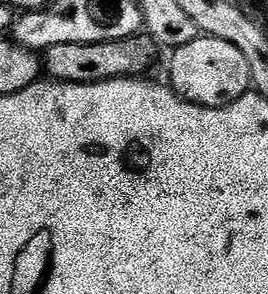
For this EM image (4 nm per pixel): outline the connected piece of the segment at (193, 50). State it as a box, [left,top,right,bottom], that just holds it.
[169,36,252,108]

